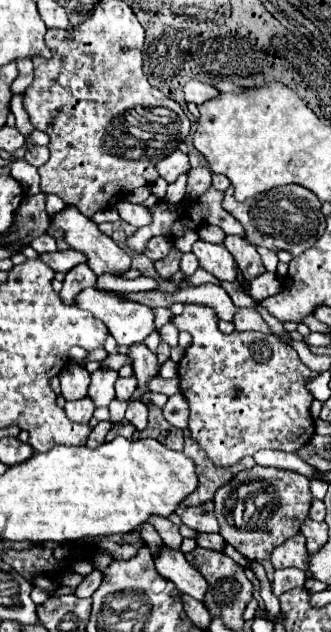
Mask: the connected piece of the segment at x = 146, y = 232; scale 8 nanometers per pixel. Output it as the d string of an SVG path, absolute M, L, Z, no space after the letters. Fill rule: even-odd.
M210 186L208 192L204 192L204 194L198 196L196 200L192 200L192 198L184 198L184 200L176 206L176 210L170 210L170 204L168 204L166 200L156 202L154 206L150 206L152 222L150 222L148 226L138 228L136 234L128 238L128 246L134 248L136 252L142 252L144 244L146 244L150 238L154 238L154 236L180 238L180 236L184 236L186 228L188 228L188 230L198 230L198 228L202 228L202 226L206 226L206 224L220 226L226 234L236 234L236 236L242 236L242 238L244 238L244 228L242 228L242 224L240 224L232 214L228 214L228 212L222 208L222 196L224 196L224 194L222 194L220 190L216 190L216 188Z

